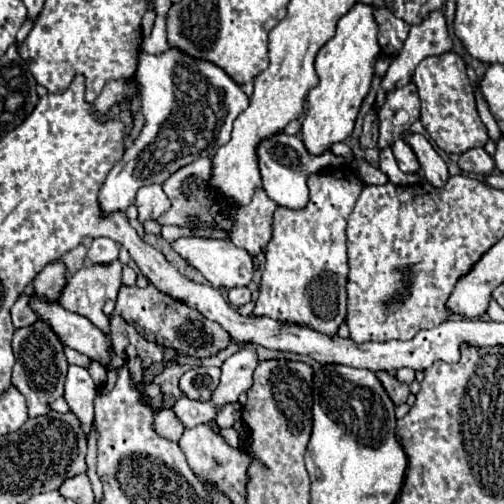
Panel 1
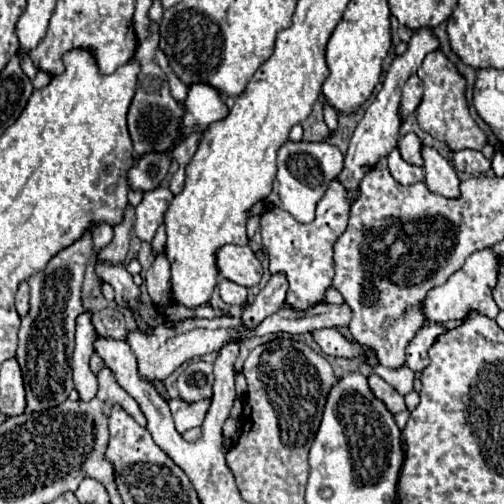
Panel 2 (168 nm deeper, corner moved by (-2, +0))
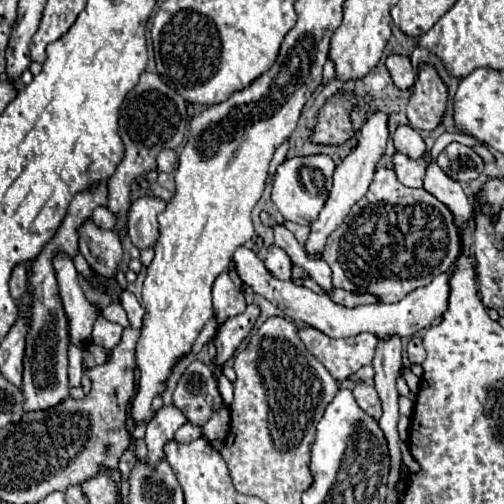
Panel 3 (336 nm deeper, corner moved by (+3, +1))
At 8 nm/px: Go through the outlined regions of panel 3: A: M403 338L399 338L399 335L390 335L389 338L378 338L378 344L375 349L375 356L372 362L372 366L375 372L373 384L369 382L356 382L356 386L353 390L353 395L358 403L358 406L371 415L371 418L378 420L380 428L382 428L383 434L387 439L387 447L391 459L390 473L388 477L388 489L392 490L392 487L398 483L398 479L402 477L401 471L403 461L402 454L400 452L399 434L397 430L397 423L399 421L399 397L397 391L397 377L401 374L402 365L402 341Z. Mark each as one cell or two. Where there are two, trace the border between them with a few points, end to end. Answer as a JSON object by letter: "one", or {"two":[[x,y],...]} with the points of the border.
{"A":{"two":[[374,384],[381,402],[382,412],[378,420]]}}

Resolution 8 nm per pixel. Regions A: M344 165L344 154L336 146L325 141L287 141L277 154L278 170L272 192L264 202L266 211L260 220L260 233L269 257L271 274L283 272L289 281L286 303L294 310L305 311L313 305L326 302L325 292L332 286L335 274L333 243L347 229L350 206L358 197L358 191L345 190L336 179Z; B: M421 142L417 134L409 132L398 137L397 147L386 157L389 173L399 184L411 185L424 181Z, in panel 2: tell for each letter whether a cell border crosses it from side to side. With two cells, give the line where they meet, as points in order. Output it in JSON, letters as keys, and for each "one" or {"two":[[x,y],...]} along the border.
{"A":{"two":[[336,179],[316,204],[314,217],[307,223],[298,221],[280,207],[267,207]]},"B":{"two":[[396,147],[400,155],[407,162],[422,167]]}}

